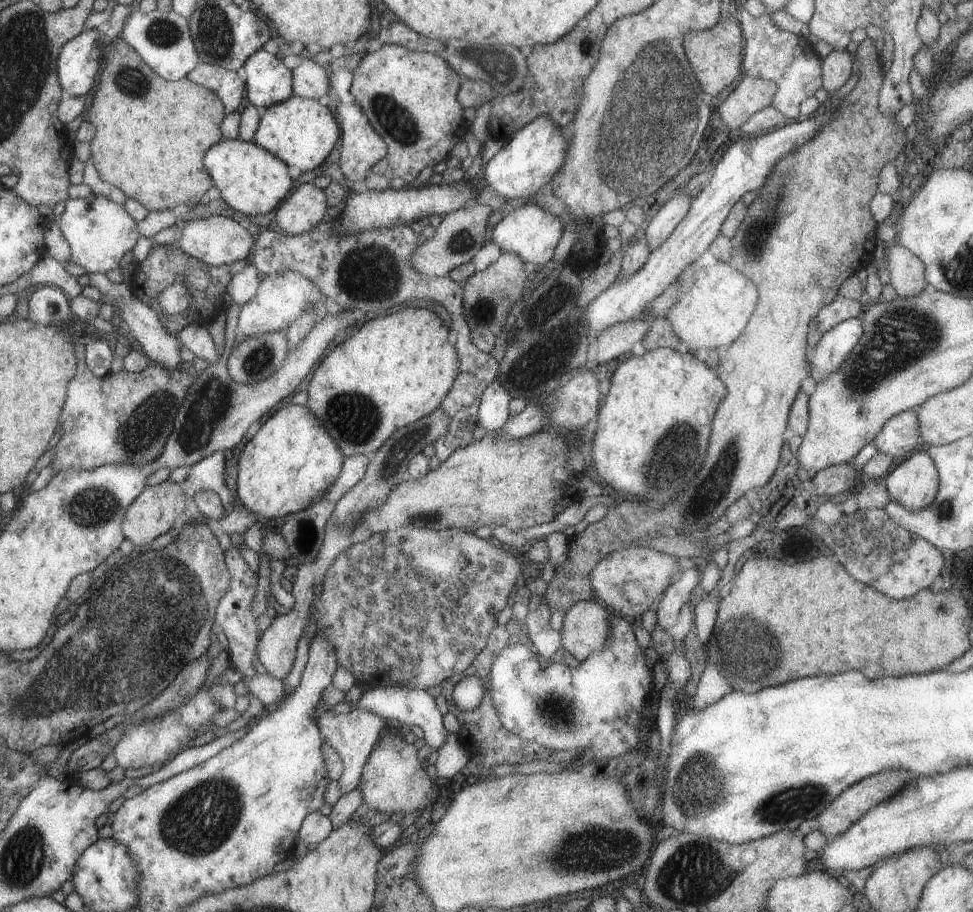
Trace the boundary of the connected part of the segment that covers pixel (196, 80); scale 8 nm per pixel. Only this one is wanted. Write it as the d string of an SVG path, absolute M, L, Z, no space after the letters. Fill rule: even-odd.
M198 63L186 76L190 82L212 91L222 103L225 115L239 107L244 90L244 83L236 76L235 71L227 71L208 63Z

